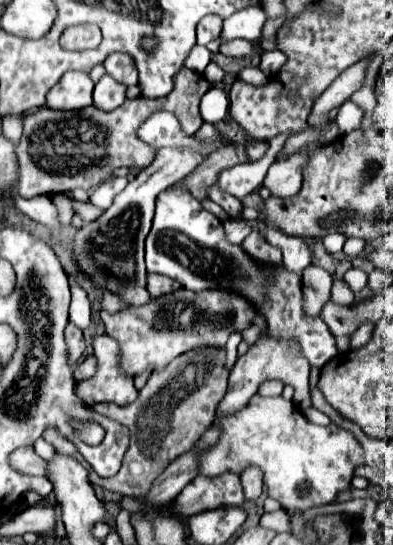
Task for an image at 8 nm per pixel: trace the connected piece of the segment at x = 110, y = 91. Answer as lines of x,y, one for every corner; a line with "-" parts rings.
103,76
93,90
93,104
101,110
115,110
117,106
121,106
125,102
125,92
127,88
123,88
123,84
119,84
113,76

